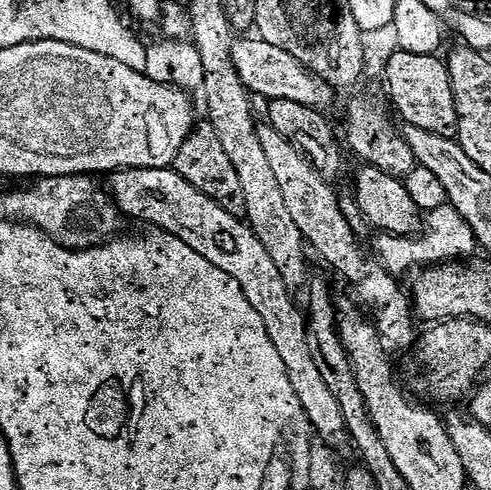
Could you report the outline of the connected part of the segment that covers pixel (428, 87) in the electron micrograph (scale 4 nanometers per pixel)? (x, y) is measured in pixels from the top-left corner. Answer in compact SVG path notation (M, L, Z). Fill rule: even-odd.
M399 50L392 52L386 60L386 88L390 91L389 103L393 111L399 117L402 115L406 124L428 130L428 134L440 134L449 140L455 139L458 135L458 115L446 60L437 55L410 54Z

